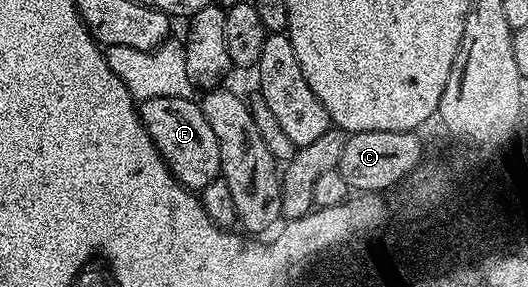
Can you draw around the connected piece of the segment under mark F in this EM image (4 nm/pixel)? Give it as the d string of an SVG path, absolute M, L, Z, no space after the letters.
M159 98L142 101L139 106L141 123L147 128L151 140L156 144L165 163L169 166L175 178L194 192L204 190L207 184L221 178L221 153L219 144L215 140L215 132L211 132L211 124L207 124L207 116L203 116L200 105L190 98Z

